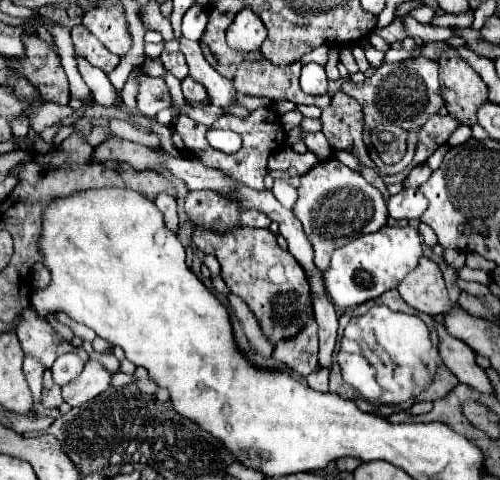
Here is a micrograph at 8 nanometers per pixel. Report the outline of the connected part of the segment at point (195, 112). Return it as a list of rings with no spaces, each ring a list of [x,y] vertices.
[[[212,104],[202,108],[186,105],[186,114],[198,123],[202,123],[210,127],[224,112],[221,108]]]

